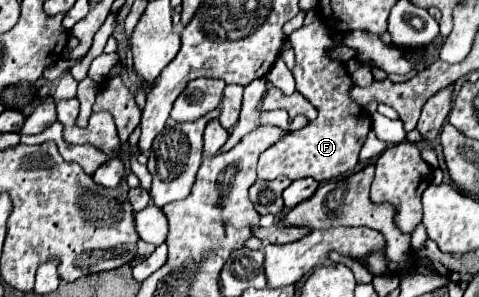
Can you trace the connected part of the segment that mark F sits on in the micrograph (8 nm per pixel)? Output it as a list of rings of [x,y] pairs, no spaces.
[[[323,22],[301,26],[289,36],[289,40],[295,52],[293,76],[297,80],[297,90],[317,108],[317,118],[299,134],[287,134],[259,156],[257,180],[275,180],[277,176],[287,176],[289,180],[313,178],[317,182],[325,182],[343,176],[357,166],[359,150],[373,122],[365,108],[351,102],[349,92],[355,86],[353,78],[347,74],[343,62],[329,58],[333,38],[329,38],[329,30]]]

